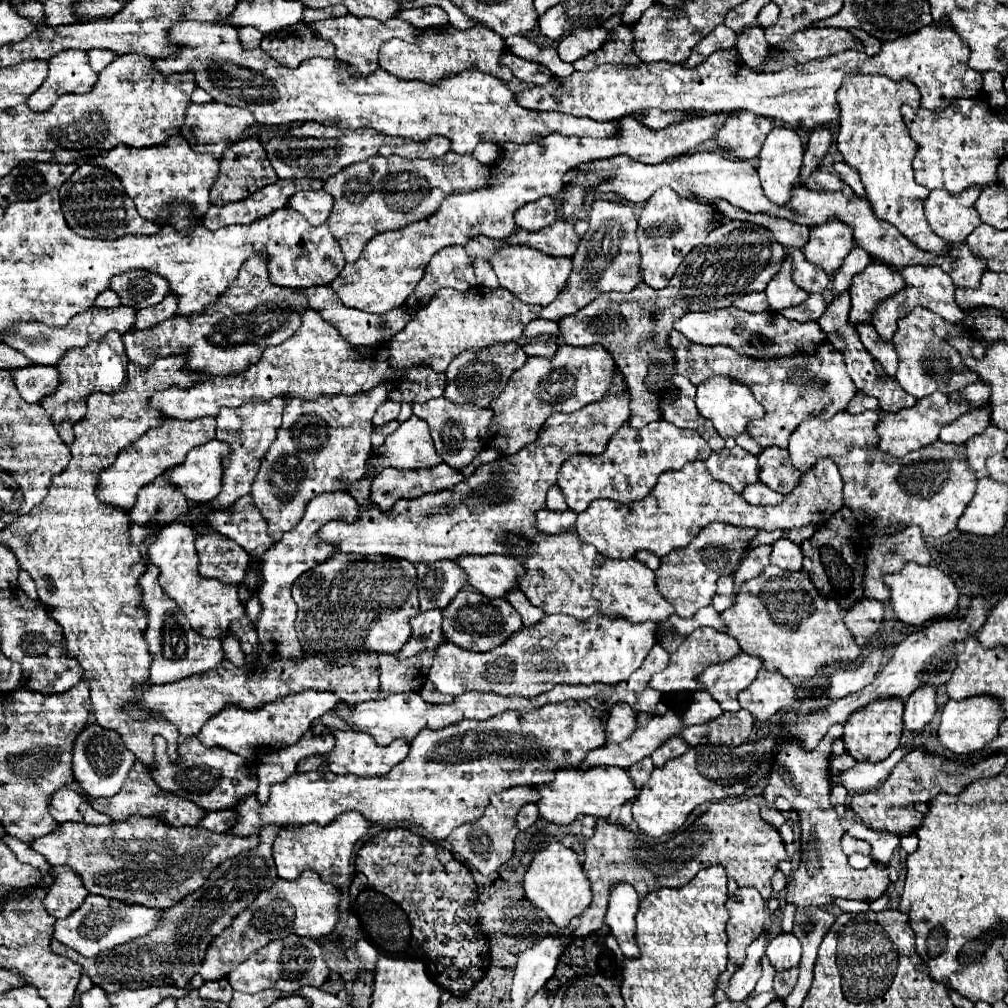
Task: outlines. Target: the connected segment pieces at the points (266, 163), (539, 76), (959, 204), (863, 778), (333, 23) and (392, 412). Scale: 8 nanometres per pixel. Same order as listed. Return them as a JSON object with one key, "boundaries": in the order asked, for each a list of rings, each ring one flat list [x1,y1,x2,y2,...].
{"boundaries":[[[256,136,252,138,244,138,242,140,242,148,236,150,236,146,240,144,234,144,226,150,224,154,224,160,220,162,220,174,210,190,210,200,212,204,220,206,220,204,228,204,228,202,238,202,242,198,248,198,250,194,254,194,256,190,272,184,278,180,274,168,270,166,270,160,266,156,266,150,264,146,260,144,260,140]],[[504,52,500,58,500,64,508,66,518,80,530,82,536,86,546,86,546,82,550,82,550,78,552,78,552,74,546,66,530,62,530,60,522,60,522,58,514,56,512,52]],[[974,186,974,190,962,190,962,194,946,194,946,190,930,192,930,196,924,204,924,212,930,222,930,228,948,244,964,242,968,238,968,234,980,226,978,212,974,210,974,202,978,200,980,192,982,190,978,190,978,186]],[[902,746,902,748,896,748,886,760,878,762,878,764,870,764,870,762,858,762,854,768,846,770,840,778,832,778,832,786,836,784,844,784,850,794,862,794,862,792,868,792,868,790,874,790,878,788,890,774,892,766,900,762,900,758,910,752,910,746]],[[348,14,342,18,332,18,332,20,322,20,316,24,310,24,310,30,314,36,320,36,334,44,336,60,346,62,350,66,350,74,354,74,354,78,358,78,358,76,362,78,362,74,372,74,378,68,380,46,384,42,388,42,390,38,400,38,404,42,418,42,418,30,402,18,392,18,382,24,374,18,358,18,358,16]],[[386,400,386,402,376,410,376,414,374,414,374,418,372,418,372,426,374,426,374,428,380,428,380,426,396,420,398,412,400,412,400,404,398,404,398,402,392,402,392,400]]]}

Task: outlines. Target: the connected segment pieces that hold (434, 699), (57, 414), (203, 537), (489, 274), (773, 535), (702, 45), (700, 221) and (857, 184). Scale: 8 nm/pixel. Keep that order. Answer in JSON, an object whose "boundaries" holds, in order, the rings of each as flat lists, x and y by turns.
{"boundaries":[[[426,682,426,684,422,686,420,696,422,696,426,702,432,702,432,704,448,704,450,700,454,700,452,696,444,696,444,694,440,694,440,692,434,688,432,682]],[[110,330,106,338,98,342,90,342,82,350,70,350,70,354,62,356,62,362,58,362,58,372,60,372,60,388,56,394,46,396,40,404,42,408,52,416,52,422,64,440,64,444,72,444,72,426,74,422,82,420,86,414,86,398,92,392,114,392,120,390,126,382,126,370,124,364,128,364,124,346,122,346,122,334]],[[212,532,212,534,196,534,196,550,200,556,200,570,202,576,206,578,222,578,222,582,234,582,240,584,244,580,246,568,248,568,248,560,250,556,230,538]],[[476,258,474,260,474,272,476,272,476,280,480,286,486,286,490,290,498,288,498,278,496,278,490,262,486,262,484,258]],[[774,530,774,532,760,532,754,540,752,546,760,546,760,544,774,544,780,538,790,538,794,542,794,530]],[[720,24,702,42,698,42,698,46,694,46,690,58,682,66,684,68,694,68,698,62,704,62,712,52,716,52,716,50,728,50,734,44,736,44,736,34,728,26]],[[670,188,658,190,644,204,644,210,638,220,638,230,636,230,636,236,640,242,640,254,642,254,640,270,642,270,644,282,650,288,666,288,676,268,682,264,684,256,692,248,704,244,708,234,722,224,724,224,724,218,714,210,714,206,680,198]],[[836,162,834,164,834,172,854,190,856,196,862,196,862,182,858,178,858,172,852,166,846,166,844,162]]]}

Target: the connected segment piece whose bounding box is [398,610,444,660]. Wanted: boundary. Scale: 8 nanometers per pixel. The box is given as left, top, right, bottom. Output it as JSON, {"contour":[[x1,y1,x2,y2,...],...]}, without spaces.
{"contour":[[442,610,420,612,416,618,412,618,410,620,412,636,398,652,398,660,406,660,406,658,412,658,414,654,420,654,424,650,438,648,444,642,440,624,442,624]]}

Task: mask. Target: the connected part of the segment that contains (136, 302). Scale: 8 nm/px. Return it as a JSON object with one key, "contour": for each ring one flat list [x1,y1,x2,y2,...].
{"contour":[[146,270,114,276,110,288,120,296,124,306,134,306,138,310,162,302,170,292,170,284,162,276]]}

